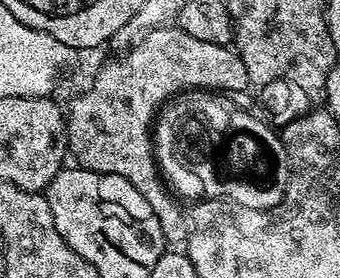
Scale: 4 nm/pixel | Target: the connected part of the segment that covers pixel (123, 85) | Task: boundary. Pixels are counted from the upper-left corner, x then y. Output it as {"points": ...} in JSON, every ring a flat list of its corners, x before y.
{"points":[[172,25,151,31,133,49,113,59,94,76,93,87,67,106,68,153,80,169,123,176,151,204,151,212,159,216,166,243,188,243,191,222,186,211,181,211,182,203,163,181,154,157,151,127,168,99,184,91,248,91,247,68,243,68,236,49,195,40,195,36,187,36]]}

